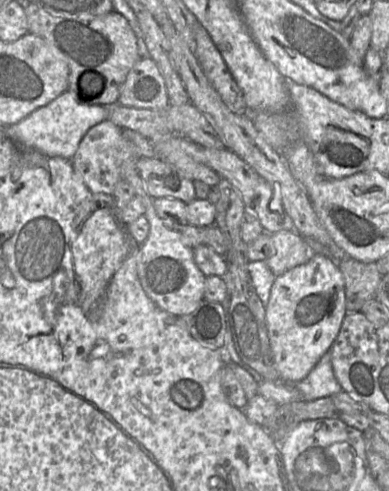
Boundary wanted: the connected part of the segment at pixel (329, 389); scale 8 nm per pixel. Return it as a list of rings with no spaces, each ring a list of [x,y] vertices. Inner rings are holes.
[[[326,352],[301,381],[294,384],[300,398],[306,401],[313,401],[323,397],[330,397],[342,390],[336,380],[331,363],[331,352]]]

